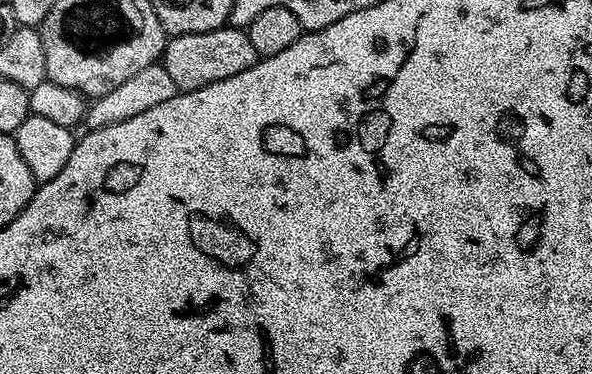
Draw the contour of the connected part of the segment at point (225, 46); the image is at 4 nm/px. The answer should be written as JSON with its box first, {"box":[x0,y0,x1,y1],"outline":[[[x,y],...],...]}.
{"box":[161,27,260,91],"outline":[[[224,27],[213,31],[172,36],[163,47],[161,63],[165,67],[165,71],[169,71],[176,90],[186,91],[209,87],[209,83],[221,83],[221,79],[230,79],[233,75],[241,75],[241,71],[249,71],[249,67],[256,65],[260,59],[259,53],[253,49],[253,43],[249,43],[247,32],[234,27]]]}

